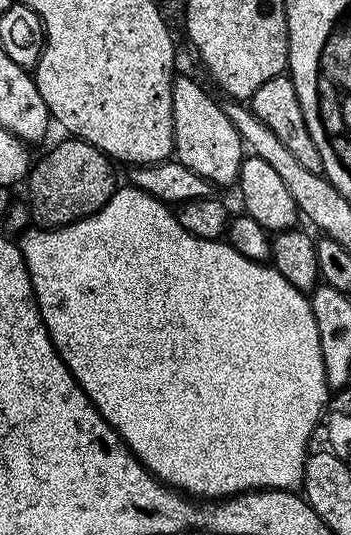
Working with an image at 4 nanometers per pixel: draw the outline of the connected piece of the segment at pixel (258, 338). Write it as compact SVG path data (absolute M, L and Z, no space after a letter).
M130 185L120 186L113 193L112 197L110 197L108 203L100 211L93 213L91 216L87 216L84 219L76 221L76 223L67 224L61 228L53 228L51 230L24 230L18 236L17 242L21 253L25 257L25 265L29 269L29 277L31 278L33 293L39 306L39 312L41 313L41 321L45 325L45 329L49 333L49 337L53 341L57 353L65 361L69 373L73 373L77 385L85 392L88 401L99 410L101 417L105 417L107 424L123 438L125 446L137 456L141 461L141 465L145 465L147 472L155 476L155 478L160 479L162 483L166 483L168 487L188 497L194 497L199 501L229 499L232 495L238 495L245 491L289 491L298 488L302 484L303 467L307 463L307 456L309 454L307 442L310 441L311 434L314 433L315 426L319 423L319 414L322 413L323 406L327 403L327 394L329 394L329 388L325 381L325 365L321 361L321 345L317 337L317 321L311 308L311 300L304 292L298 291L293 285L289 285L289 281L285 281L285 277L281 277L281 273L277 273L274 267L267 263L249 261L249 257L241 257L241 253L237 253L237 249L233 249L231 244L226 241L193 237L193 233L181 229L174 210L168 204Z

